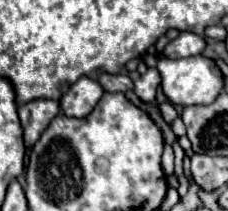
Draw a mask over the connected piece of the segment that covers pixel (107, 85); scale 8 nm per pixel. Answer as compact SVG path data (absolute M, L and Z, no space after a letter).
M103 73L99 77L101 85L105 91L123 91L123 93L129 93L133 91L133 79L125 73L117 73L117 75L111 75L111 73Z

